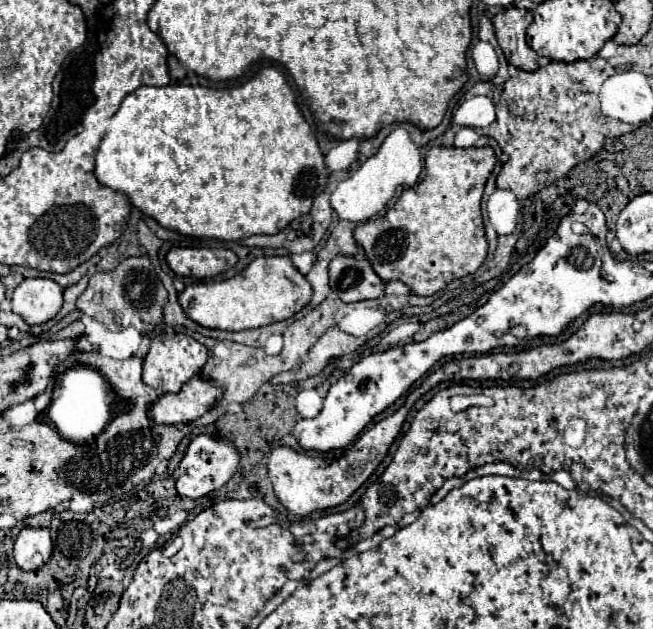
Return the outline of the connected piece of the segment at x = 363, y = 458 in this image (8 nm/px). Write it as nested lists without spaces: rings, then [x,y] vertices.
[[[436,370],[432,372],[420,388],[416,388],[414,392],[408,394],[406,398],[406,404],[396,412],[392,414],[390,418],[384,418],[380,420],[378,424],[374,424],[370,428],[370,442],[368,446],[362,446],[362,442],[358,442],[354,446],[354,452],[352,448],[348,452],[344,452],[342,456],[334,458],[330,464],[328,464],[328,458],[324,456],[306,456],[302,452],[296,452],[288,446],[278,446],[270,458],[268,458],[268,476],[274,484],[274,494],[278,496],[278,500],[296,516],[306,516],[310,512],[316,512],[316,510],[326,510],[326,508],[334,508],[334,506],[340,506],[342,502],[346,502],[366,480],[368,476],[380,466],[380,462],[384,460],[384,456],[388,454],[388,448],[390,444],[396,440],[404,420],[406,420],[406,414],[408,410],[412,408],[412,404],[422,396],[426,394],[432,386],[440,384],[444,378],[442,378],[442,370]]]

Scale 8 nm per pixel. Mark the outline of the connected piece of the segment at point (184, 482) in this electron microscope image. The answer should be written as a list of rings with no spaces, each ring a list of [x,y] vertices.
[[[198,434],[190,440],[186,454],[182,456],[176,470],[176,490],[180,496],[200,498],[212,490],[222,488],[236,472],[240,464],[240,450],[226,438],[214,434]]]

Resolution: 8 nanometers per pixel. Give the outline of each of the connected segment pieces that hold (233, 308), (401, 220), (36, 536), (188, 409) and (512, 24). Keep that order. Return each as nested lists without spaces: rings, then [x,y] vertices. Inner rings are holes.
[[[260,256],[234,278],[204,280],[186,286],[178,300],[188,318],[200,326],[218,330],[248,330],[294,316],[310,302],[312,294],[314,290],[310,282],[294,268],[288,256]]]
[[[488,146],[430,148],[424,180],[404,190],[384,216],[362,222],[354,230],[354,240],[364,248],[374,272],[386,282],[404,282],[414,296],[430,296],[454,278],[476,272],[488,252],[480,198],[494,164],[494,150]]]
[[[22,528],[14,542],[14,558],[22,570],[36,570],[52,556],[48,528]]]
[[[202,376],[188,380],[180,392],[162,394],[150,408],[148,418],[156,424],[186,424],[210,410],[222,390]]]
[[[508,8],[494,16],[498,46],[502,48],[506,60],[526,72],[538,68],[538,54],[526,44],[526,28],[532,24],[532,14],[520,8]]]

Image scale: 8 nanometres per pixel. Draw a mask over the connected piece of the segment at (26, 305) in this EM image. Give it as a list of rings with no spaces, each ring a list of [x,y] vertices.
[[[26,278],[12,294],[12,310],[30,326],[48,322],[62,308],[62,290],[50,278]]]

